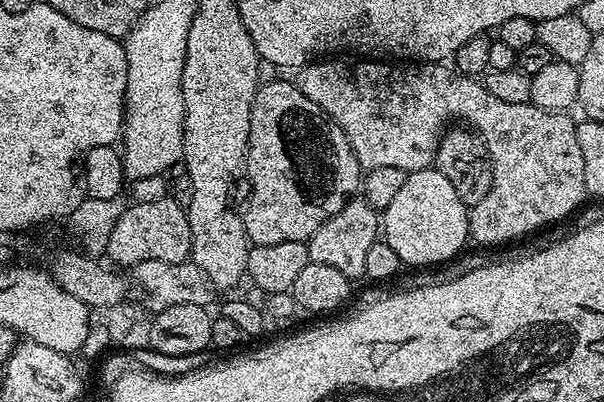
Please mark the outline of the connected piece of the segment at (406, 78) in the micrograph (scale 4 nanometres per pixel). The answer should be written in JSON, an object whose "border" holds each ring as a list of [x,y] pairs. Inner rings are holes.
{"border":[[[328,57],[323,61],[307,63],[306,66],[299,68],[299,70],[295,72],[296,76],[294,76],[294,82],[303,95],[310,97],[310,101],[314,101],[314,105],[318,105],[318,109],[325,111],[328,118],[336,122],[338,129],[342,129],[342,133],[346,133],[346,141],[350,141],[350,149],[354,149],[354,157],[365,172],[389,167],[390,169],[402,169],[406,173],[411,173],[417,170],[418,165],[427,164],[424,162],[426,162],[427,159],[429,162],[430,159],[428,131],[436,131],[435,133],[443,132],[446,127],[444,119],[456,119],[452,121],[459,121],[461,124],[475,129],[478,134],[484,138],[486,141],[486,149],[490,153],[490,161],[492,162],[492,184],[490,185],[490,193],[486,193],[486,197],[482,197],[482,201],[478,201],[478,205],[471,207],[468,213],[468,234],[473,244],[475,242],[508,243],[511,239],[520,239],[523,235],[528,235],[531,231],[536,231],[539,227],[546,226],[547,223],[556,223],[559,219],[566,218],[583,199],[586,199],[586,181],[584,180],[584,166],[582,165],[582,148],[578,146],[578,133],[576,132],[577,120],[575,118],[571,119],[571,114],[562,111],[538,109],[531,102],[514,105],[511,101],[502,101],[501,98],[494,97],[494,93],[490,93],[490,89],[486,89],[479,78],[471,75],[462,75],[459,71],[449,66],[447,62],[381,61],[379,59],[360,57],[352,61],[356,63],[343,63],[340,59],[343,58]]]}

